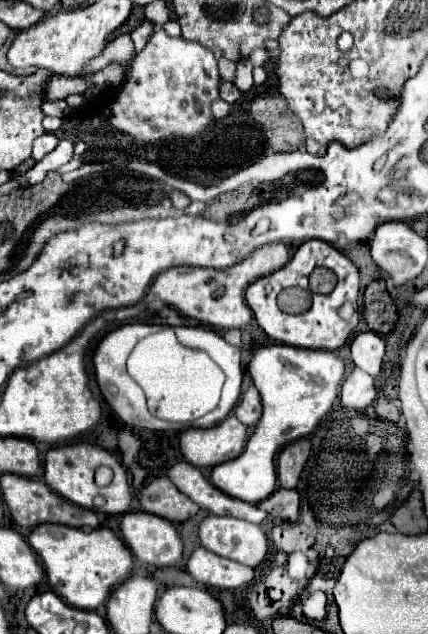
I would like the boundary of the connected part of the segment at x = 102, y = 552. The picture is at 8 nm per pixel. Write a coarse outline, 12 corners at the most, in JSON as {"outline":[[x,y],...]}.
{"outline":[[38,525],[28,537],[52,591],[94,611],[132,575],[106,527]]}

